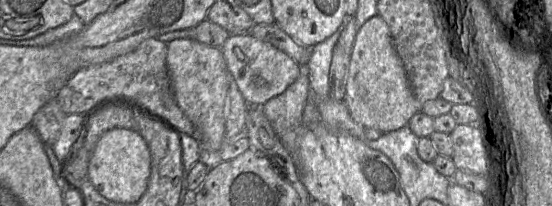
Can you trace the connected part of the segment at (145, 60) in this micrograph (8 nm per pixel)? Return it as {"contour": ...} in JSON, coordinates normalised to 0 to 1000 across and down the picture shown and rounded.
{"contour":[[[284,184],[257,199],[241,248],[197,301],[138,350],[101,461],[120,553],[149,553],[179,485],[208,461],[234,471],[295,573],[321,641],[357,660],[355,621],[319,500],[301,306],[303,209]]]}

